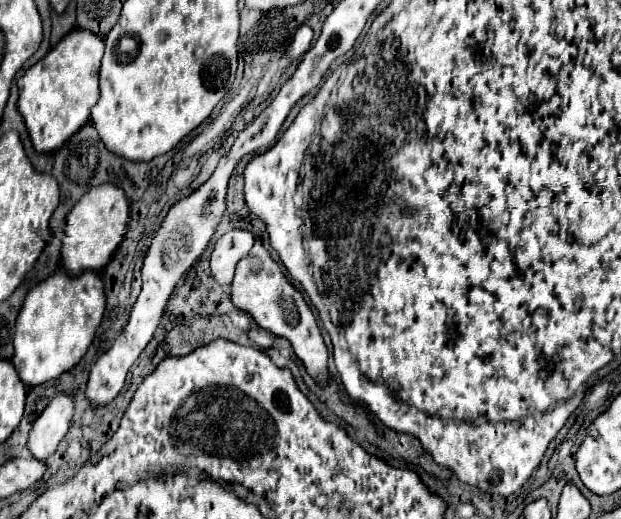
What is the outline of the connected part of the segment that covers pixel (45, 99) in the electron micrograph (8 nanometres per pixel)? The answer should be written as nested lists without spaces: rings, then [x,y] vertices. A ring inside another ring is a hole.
[[[75,28],[17,80],[17,108],[27,124],[37,152],[55,152],[65,140],[83,128],[83,124],[89,122],[89,112],[99,100],[99,68],[103,50],[105,42],[101,36]]]

